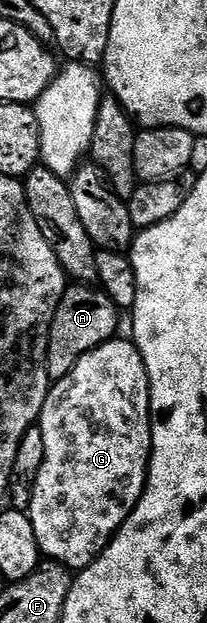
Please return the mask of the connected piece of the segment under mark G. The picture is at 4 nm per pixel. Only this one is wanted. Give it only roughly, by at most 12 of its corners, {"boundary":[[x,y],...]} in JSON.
{"boundary":[[113,337],[48,388],[26,514],[76,573],[138,505],[142,353]]}

